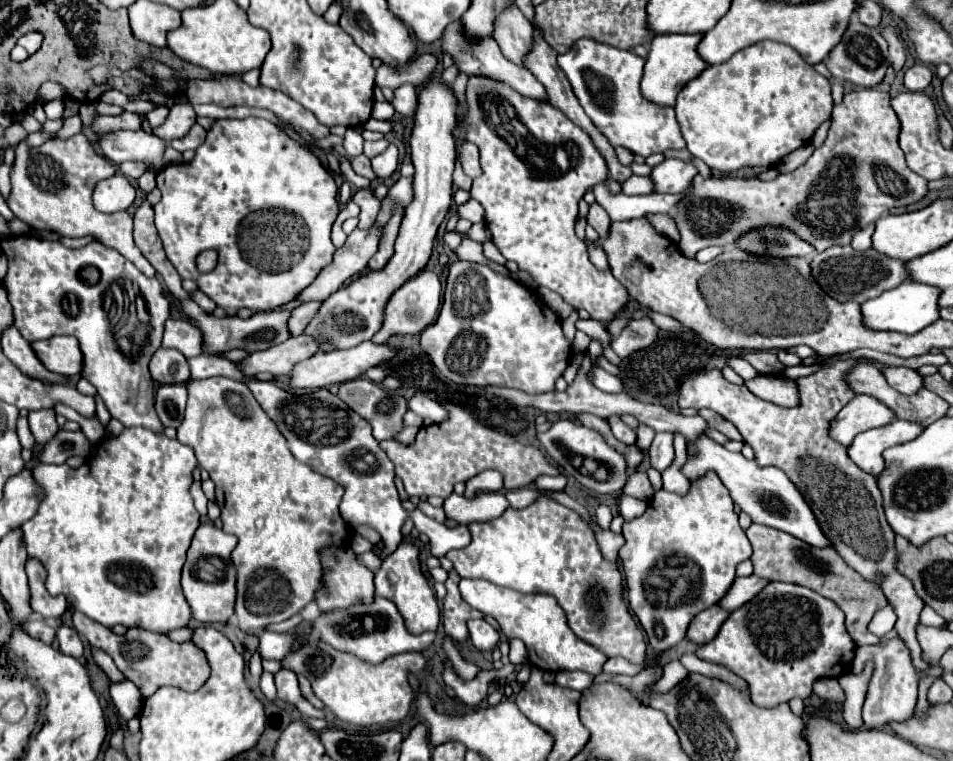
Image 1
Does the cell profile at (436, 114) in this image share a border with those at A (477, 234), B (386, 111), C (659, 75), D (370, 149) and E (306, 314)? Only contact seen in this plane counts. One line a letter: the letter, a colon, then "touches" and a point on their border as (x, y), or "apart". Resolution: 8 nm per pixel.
A: apart
B: apart
C: apart
D: apart
E: touches (313, 317)

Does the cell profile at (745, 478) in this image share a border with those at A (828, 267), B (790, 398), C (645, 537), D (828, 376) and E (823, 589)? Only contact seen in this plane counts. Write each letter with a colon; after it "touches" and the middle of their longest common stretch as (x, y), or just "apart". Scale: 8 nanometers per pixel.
A: apart
B: apart
C: touches (720, 480)
D: touches (800, 494)
E: touches (790, 534)

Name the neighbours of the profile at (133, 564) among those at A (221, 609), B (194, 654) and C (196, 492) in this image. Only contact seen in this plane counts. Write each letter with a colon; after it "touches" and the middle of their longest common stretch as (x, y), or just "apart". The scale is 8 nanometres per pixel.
A: touches (181, 574)
B: touches (90, 618)
C: touches (192, 499)

